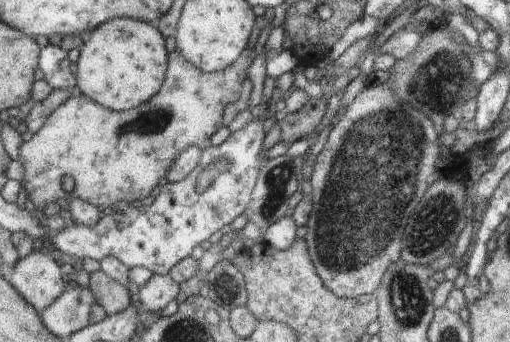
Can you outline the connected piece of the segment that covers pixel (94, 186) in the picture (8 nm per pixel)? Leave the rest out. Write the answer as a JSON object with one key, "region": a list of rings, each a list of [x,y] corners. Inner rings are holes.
{"region":[[[248,47],[243,50],[242,56],[226,69],[205,73],[193,67],[177,48],[173,51],[168,56],[168,70],[165,72],[164,82],[148,102],[127,111],[113,111],[77,91],[46,119],[28,142],[21,144],[18,161],[24,167],[22,186],[30,198],[30,207],[44,210],[51,202],[60,199],[66,201],[72,197],[84,199],[100,210],[108,206],[115,208],[116,203],[122,200],[128,202],[129,206],[134,201],[145,205],[150,200],[150,192],[164,178],[166,170],[171,168],[176,157],[189,146],[200,147],[200,150],[208,147],[212,134],[222,128],[224,106],[238,100],[244,74],[248,72],[256,54],[252,47]],[[66,175],[72,177],[76,186],[70,194],[62,187],[62,180]]]}

